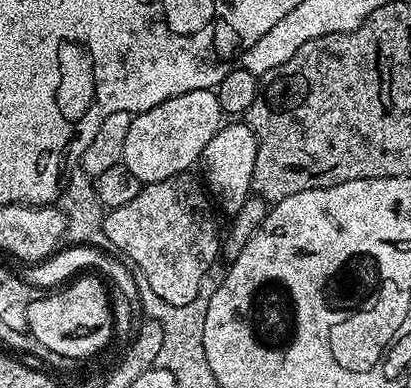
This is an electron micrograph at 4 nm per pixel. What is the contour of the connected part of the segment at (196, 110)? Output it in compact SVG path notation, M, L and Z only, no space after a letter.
M214 90L210 91L190 91L181 93L177 97L166 96L161 101L161 105L153 105L153 109L140 111L132 118L129 125L129 133L125 136L125 153L123 154L122 166L137 177L140 184L156 183L165 181L174 175L182 175L190 172L191 166L198 164L203 158L205 145L219 132L225 116L221 105L217 101Z

